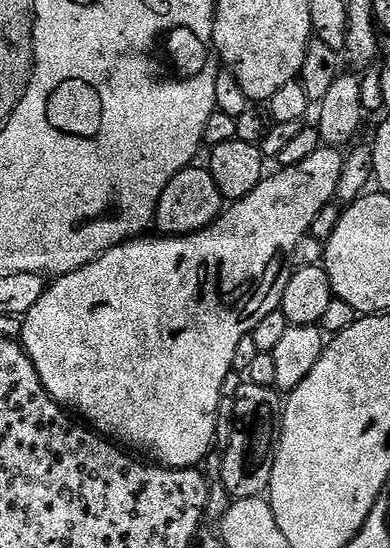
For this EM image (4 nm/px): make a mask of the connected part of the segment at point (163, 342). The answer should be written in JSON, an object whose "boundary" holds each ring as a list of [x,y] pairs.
{"boundary":[[[319,147],[312,155],[308,155],[308,159],[304,159],[304,163],[279,168],[277,170],[279,173],[275,177],[263,176],[262,182],[246,198],[233,202],[222,216],[214,220],[209,229],[202,229],[198,233],[187,233],[185,237],[158,235],[155,236],[155,241],[150,235],[142,235],[112,247],[92,263],[57,278],[47,287],[44,295],[40,295],[36,307],[32,307],[32,311],[28,311],[22,318],[20,336],[20,344],[30,356],[30,361],[50,398],[62,406],[63,410],[71,414],[79,413],[87,421],[83,422],[93,432],[107,439],[113,438],[123,446],[131,445],[131,447],[126,446],[131,450],[139,449],[140,452],[147,453],[150,456],[147,458],[151,462],[168,469],[193,469],[201,466],[203,464],[201,461],[209,455],[210,448],[216,445],[214,432],[218,422],[218,404],[222,398],[220,387],[224,387],[231,380],[230,373],[232,374],[234,369],[236,346],[240,344],[240,339],[249,337],[256,323],[264,319],[264,315],[279,312],[284,287],[288,280],[286,261],[288,265],[288,258],[296,243],[300,243],[300,239],[309,234],[316,215],[320,215],[322,208],[335,200],[340,183],[342,159],[343,154],[337,148]]]}

